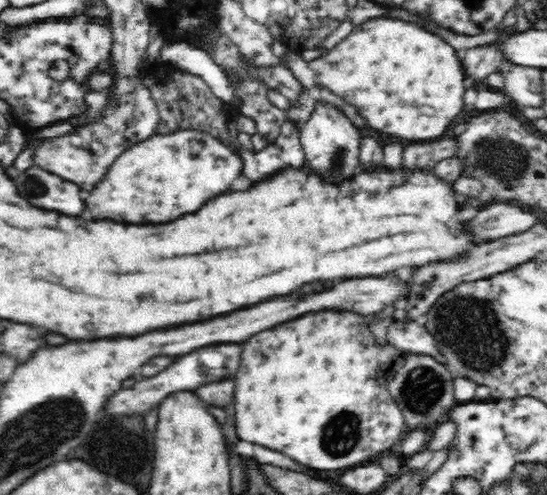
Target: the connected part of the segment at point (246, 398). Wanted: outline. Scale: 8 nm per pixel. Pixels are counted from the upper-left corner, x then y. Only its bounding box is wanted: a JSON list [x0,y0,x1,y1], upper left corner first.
[232,310,407,470]

